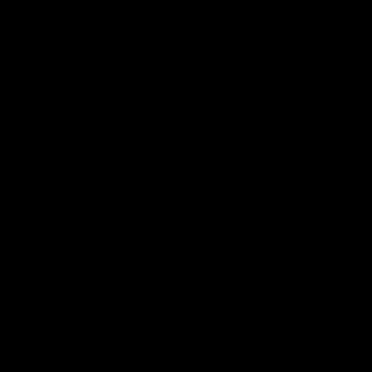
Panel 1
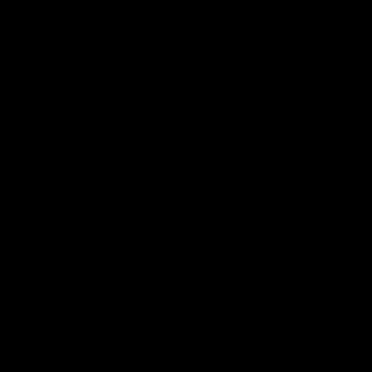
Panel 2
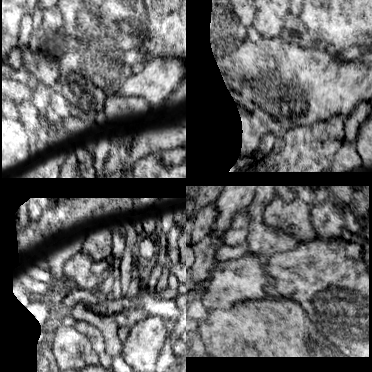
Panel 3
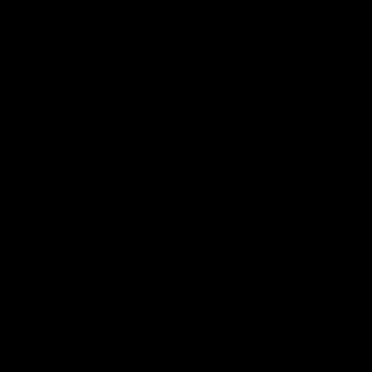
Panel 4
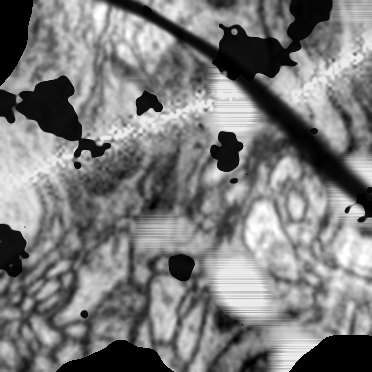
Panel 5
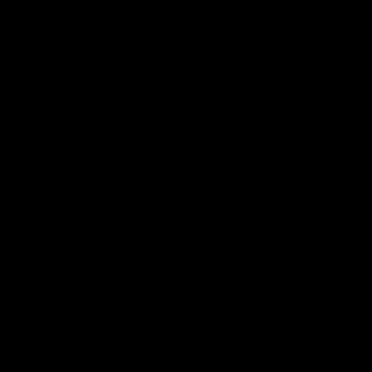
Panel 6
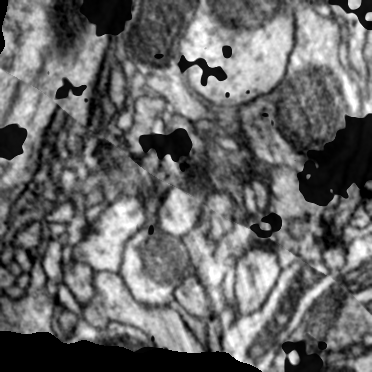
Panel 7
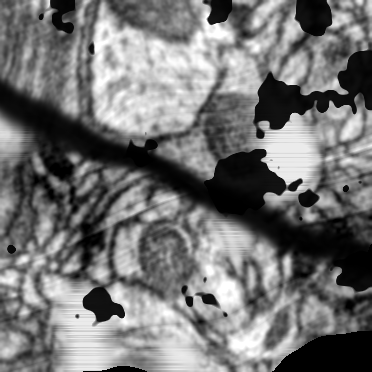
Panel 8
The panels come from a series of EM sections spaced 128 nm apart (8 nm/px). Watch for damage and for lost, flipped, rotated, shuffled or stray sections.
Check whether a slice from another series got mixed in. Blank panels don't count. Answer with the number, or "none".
3

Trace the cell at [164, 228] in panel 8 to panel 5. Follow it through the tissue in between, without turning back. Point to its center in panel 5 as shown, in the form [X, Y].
[165, 294]

